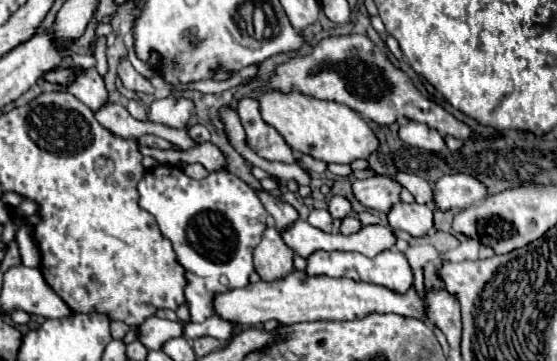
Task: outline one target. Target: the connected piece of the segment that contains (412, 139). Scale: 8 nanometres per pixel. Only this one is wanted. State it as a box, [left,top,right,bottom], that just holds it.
[399,122,445,152]

